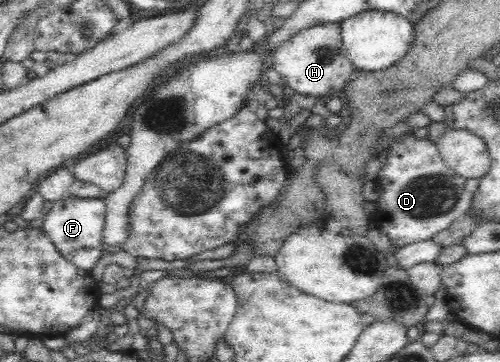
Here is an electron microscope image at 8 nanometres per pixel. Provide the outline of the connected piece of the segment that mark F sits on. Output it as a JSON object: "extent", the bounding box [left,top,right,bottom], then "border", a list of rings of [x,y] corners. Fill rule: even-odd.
{"extent":[42,194,108,271],"border":[[[71,194],[53,202],[50,211],[45,214],[42,229],[66,260],[90,271],[108,251],[103,242],[106,209],[104,198],[78,198]]]}

